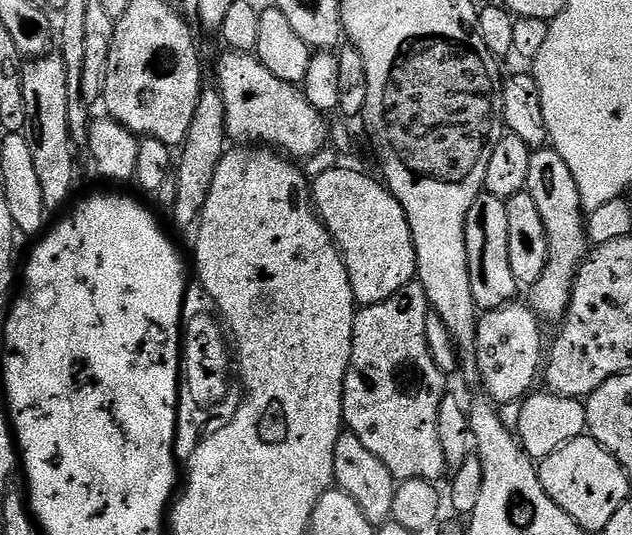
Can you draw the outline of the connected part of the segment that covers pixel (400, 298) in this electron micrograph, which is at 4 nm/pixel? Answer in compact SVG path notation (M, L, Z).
M418 281L409 282L404 288L400 288L400 292L396 292L396 296L392 296L388 300L384 300L380 304L372 304L371 306L363 306L355 313L354 316L354 339L352 340L352 356L350 357L350 367L344 379L344 396L342 397L342 420L345 429L349 433L354 434L363 441L364 446L378 460L380 464L384 464L384 468L388 468L388 472L392 472L392 476L396 480L407 482L413 478L422 478L426 482L437 483L441 474L447 473L446 460L444 458L444 448L440 448L440 432L438 431L438 413L440 412L440 404L448 393L446 387L447 375L437 367L436 360L429 350L428 340L425 336L426 318L431 315L430 302L426 299L426 289L424 289Z

